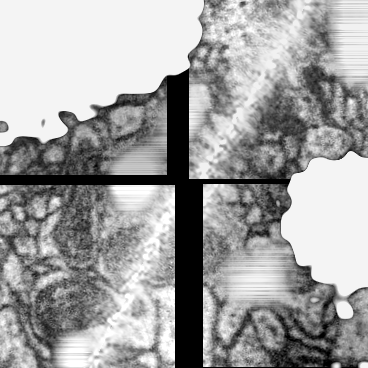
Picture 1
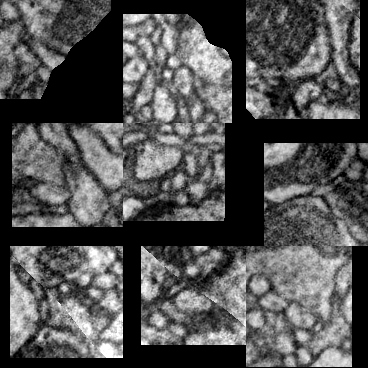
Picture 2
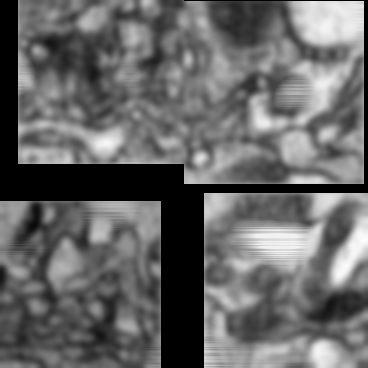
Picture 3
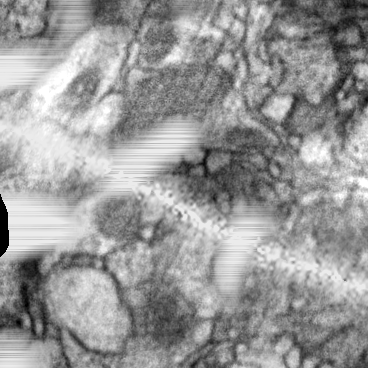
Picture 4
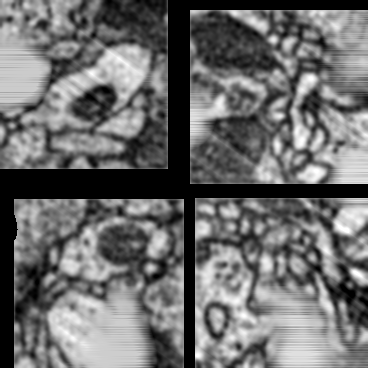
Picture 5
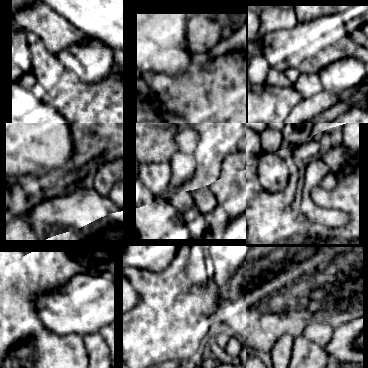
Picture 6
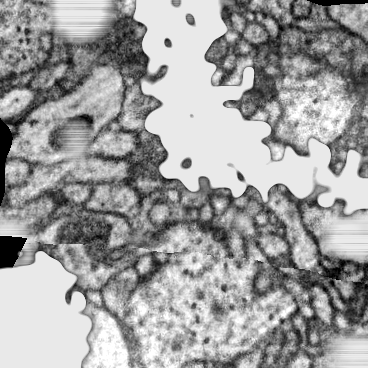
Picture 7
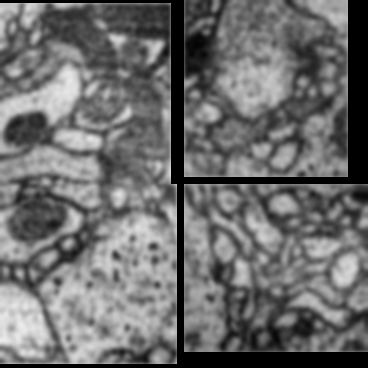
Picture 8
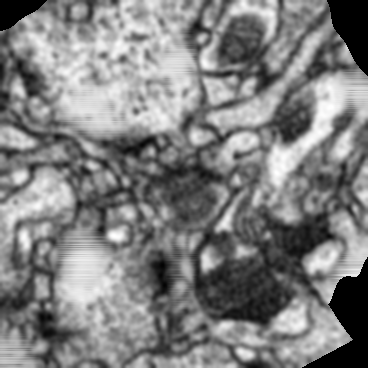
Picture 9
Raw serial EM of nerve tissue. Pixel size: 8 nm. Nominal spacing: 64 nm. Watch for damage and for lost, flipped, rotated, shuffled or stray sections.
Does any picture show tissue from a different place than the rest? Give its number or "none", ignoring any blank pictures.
6

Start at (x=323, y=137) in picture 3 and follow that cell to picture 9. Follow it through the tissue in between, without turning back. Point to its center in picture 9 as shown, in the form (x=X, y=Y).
(x=248, y=86)

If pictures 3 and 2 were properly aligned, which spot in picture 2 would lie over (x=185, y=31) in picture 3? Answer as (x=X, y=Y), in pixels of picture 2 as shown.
(x=341, y=45)

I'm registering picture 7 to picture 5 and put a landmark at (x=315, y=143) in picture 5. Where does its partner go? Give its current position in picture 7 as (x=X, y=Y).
(x=276, y=122)

